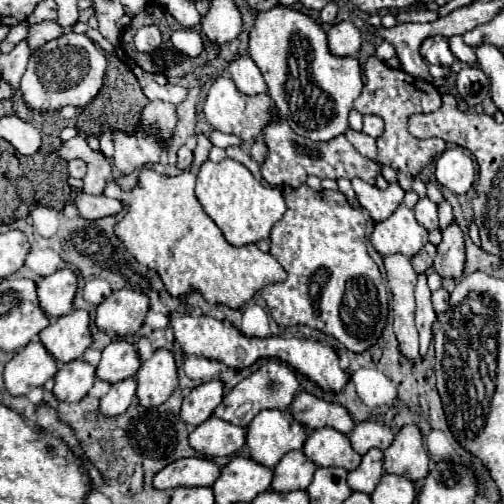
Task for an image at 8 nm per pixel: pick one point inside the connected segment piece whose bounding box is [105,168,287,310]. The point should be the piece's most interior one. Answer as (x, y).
(166, 229)

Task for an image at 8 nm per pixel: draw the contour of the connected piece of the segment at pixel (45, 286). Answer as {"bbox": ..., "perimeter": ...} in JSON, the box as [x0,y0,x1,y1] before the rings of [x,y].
{"bbox":[37,268,77,318],"perimeter":[[[63,268],[51,276],[45,276],[37,284],[39,308],[47,318],[59,318],[73,310],[73,296],[77,292],[77,274]]]}

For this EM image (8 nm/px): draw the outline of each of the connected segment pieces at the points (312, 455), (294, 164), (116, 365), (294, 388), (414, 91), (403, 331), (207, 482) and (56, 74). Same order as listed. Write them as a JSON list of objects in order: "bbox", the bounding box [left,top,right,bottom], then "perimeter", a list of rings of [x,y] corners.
[{"bbox":[303,428,361,470],"perimeter":[[[333,428],[313,430],[303,444],[303,454],[317,466],[339,466],[345,470],[353,470],[361,462],[349,438]]]},{"bbox":[261,116,381,188],"perimeter":[[[275,116],[267,126],[263,126],[261,134],[263,134],[263,140],[269,148],[267,160],[261,166],[261,174],[271,186],[299,188],[301,184],[305,184],[307,176],[317,176],[321,180],[323,178],[331,178],[331,180],[361,178],[361,180],[375,186],[375,178],[381,174],[381,166],[375,160],[361,156],[343,134],[335,136],[327,142],[313,142],[309,138],[295,134],[291,130],[291,126],[279,116]]]},{"bbox":[95,340,141,384],"perimeter":[[[115,340],[103,350],[103,356],[101,356],[101,362],[97,364],[95,374],[99,380],[113,384],[113,382],[121,382],[135,376],[139,366],[141,362],[137,358],[133,344],[125,340]]]},{"bbox":[213,360,299,426],"perimeter":[[[269,360],[259,370],[255,370],[249,378],[241,380],[229,394],[225,394],[223,402],[215,408],[213,414],[235,426],[247,426],[249,420],[253,420],[253,416],[257,416],[261,410],[273,410],[273,408],[287,410],[297,392],[299,392],[299,380],[295,370],[279,360]]]},{"bbox":[355,56,445,176],"perimeter":[[[375,56],[365,62],[365,86],[359,98],[355,100],[355,110],[361,114],[381,116],[385,122],[385,132],[377,138],[377,160],[383,166],[391,166],[405,176],[417,176],[431,160],[439,158],[445,152],[445,142],[441,138],[419,140],[409,134],[407,120],[417,112],[433,112],[441,106],[439,90],[421,78],[415,78],[399,68],[391,68]]]},{"bbox":[383,254,419,362],"perimeter":[[[401,254],[385,256],[383,260],[387,270],[387,286],[393,294],[393,329],[399,342],[399,350],[407,360],[419,362],[419,334],[415,328],[413,296],[417,286],[417,274],[413,272],[411,260]]]},{"bbox":[153,458,221,490],"perimeter":[[[185,458],[167,464],[155,474],[153,486],[157,490],[169,490],[177,486],[211,486],[221,474],[221,468],[209,458]]]},{"bbox":[21,30,107,114],"perimeter":[[[67,30],[63,36],[49,42],[49,62],[45,62],[45,68],[36,70],[35,54],[31,55],[25,74],[21,78],[21,92],[27,106],[43,114],[57,112],[63,106],[83,108],[101,90],[105,68],[107,68],[105,52],[97,48],[95,42],[87,38],[87,34],[75,34]]]}]

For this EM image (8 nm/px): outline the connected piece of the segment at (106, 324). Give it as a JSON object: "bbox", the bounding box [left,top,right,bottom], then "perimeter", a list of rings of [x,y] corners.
{"bbox":[95,290,149,336],"perimeter":[[[117,290],[107,296],[95,314],[95,326],[101,332],[115,332],[117,336],[131,336],[141,326],[149,312],[149,298],[135,290]]]}

